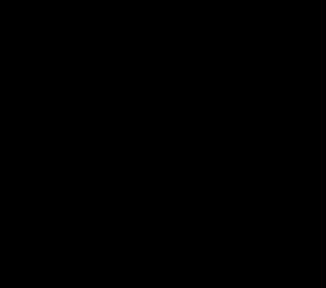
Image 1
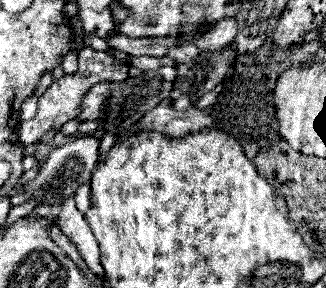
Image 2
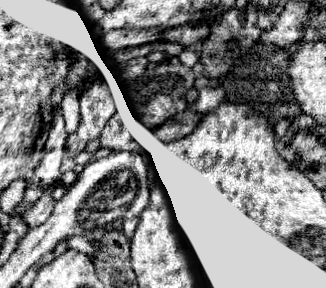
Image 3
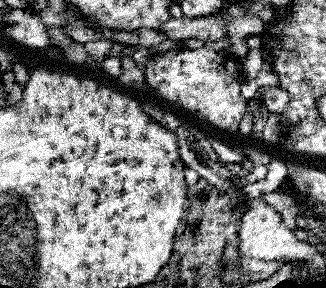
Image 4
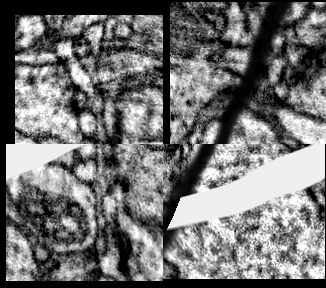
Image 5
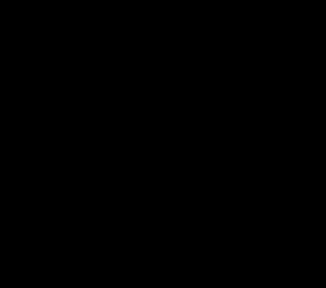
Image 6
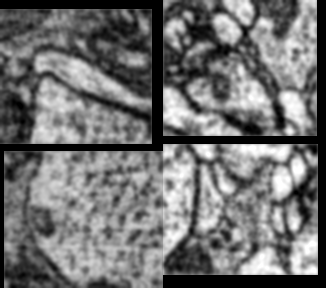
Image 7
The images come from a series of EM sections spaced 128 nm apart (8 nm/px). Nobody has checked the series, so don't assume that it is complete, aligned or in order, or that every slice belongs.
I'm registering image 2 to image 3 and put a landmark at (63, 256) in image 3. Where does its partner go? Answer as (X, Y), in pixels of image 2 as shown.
(13, 232)

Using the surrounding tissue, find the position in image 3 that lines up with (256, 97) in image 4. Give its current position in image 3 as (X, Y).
(61, 101)

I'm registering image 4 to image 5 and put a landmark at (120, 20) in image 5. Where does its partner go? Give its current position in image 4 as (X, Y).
(296, 22)

